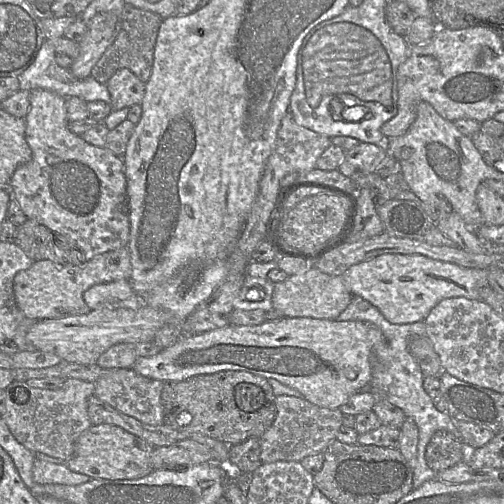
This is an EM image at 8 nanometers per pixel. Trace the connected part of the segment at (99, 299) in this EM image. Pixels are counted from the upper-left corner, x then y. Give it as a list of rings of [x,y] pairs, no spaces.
[[[126,279],[96,284],[87,289],[83,299],[91,310],[141,307],[142,298],[135,293]]]

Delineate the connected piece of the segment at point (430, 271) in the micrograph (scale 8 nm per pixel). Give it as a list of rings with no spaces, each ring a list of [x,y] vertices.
[[[383,254],[352,265],[341,278],[351,292],[377,307],[394,324],[423,321],[443,299],[465,297],[481,300],[488,270],[462,267],[419,254]]]

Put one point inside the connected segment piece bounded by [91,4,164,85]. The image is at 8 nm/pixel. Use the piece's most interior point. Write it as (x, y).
(133, 49)

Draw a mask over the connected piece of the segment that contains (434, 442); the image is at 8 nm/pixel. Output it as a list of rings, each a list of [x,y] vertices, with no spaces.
[[[436,431],[425,451],[428,466],[436,473],[465,461],[466,447],[461,438],[449,431]]]

